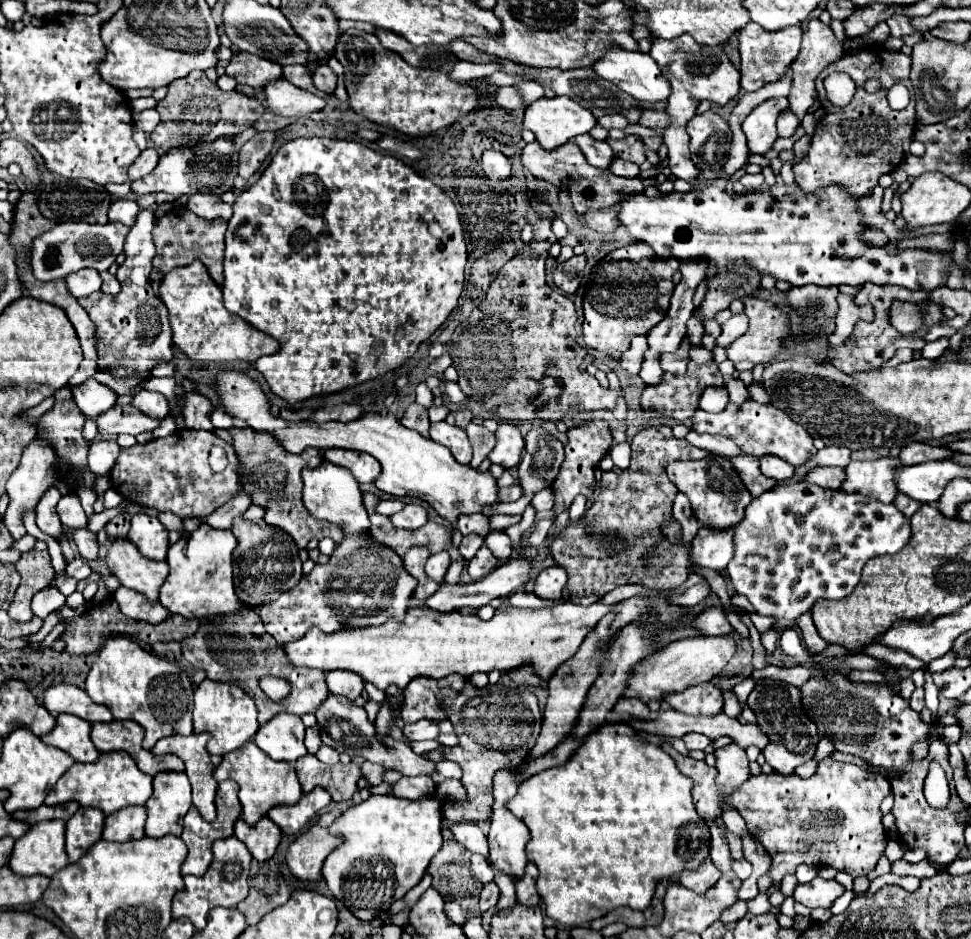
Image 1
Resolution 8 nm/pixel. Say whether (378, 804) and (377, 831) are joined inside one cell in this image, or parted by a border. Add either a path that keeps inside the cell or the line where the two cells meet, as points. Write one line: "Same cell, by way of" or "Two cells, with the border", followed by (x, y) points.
Same cell, by way of (377, 818)

